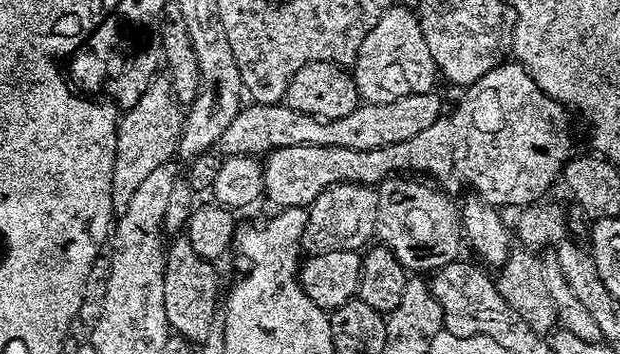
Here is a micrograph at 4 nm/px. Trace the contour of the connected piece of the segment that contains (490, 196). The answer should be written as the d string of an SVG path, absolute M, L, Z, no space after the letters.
M515 61L498 64L494 69L490 69L490 73L478 77L478 81L467 84L463 91L464 96L461 97L460 104L452 112L441 114L440 118L428 124L422 133L415 134L409 140L398 141L397 144L369 151L319 147L316 144L300 144L269 151L262 163L266 199L277 203L275 206L280 209L307 208L320 193L336 183L379 185L385 179L399 176L401 173L415 173L448 189L452 189L457 179L458 182L465 183L468 186L466 188L499 209L504 209L507 203L516 207L515 209L539 204L547 196L544 194L551 189L552 182L561 178L564 167L574 155L572 123L568 120L569 108L559 100L551 99L532 80L527 69Z

